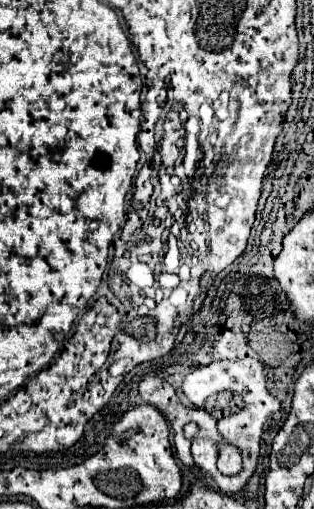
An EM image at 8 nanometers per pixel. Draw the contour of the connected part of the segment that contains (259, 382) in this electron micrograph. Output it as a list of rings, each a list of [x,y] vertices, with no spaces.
[[[243,359],[243,361],[215,361],[207,367],[201,367],[201,369],[193,369],[189,375],[185,375],[183,383],[181,383],[181,391],[189,397],[191,403],[205,403],[205,395],[217,394],[223,389],[229,389],[235,393],[239,393],[242,396],[244,404],[243,409],[231,417],[225,417],[225,419],[219,419],[217,421],[217,431],[221,433],[221,437],[239,447],[239,453],[243,455],[243,473],[239,475],[221,475],[217,469],[215,469],[215,463],[217,463],[217,457],[219,457],[219,449],[217,447],[209,447],[209,445],[215,445],[213,441],[207,441],[207,439],[201,439],[201,437],[195,437],[193,443],[191,443],[191,453],[193,453],[193,459],[195,463],[215,479],[217,487],[225,493],[235,493],[239,489],[245,487],[245,483],[249,481],[249,477],[255,473],[255,467],[257,467],[257,457],[259,457],[259,437],[263,433],[263,425],[267,421],[267,417],[271,417],[273,413],[277,413],[281,409],[281,401],[275,399],[269,391],[267,391],[267,377],[263,373],[263,365],[257,361],[257,359]]]

